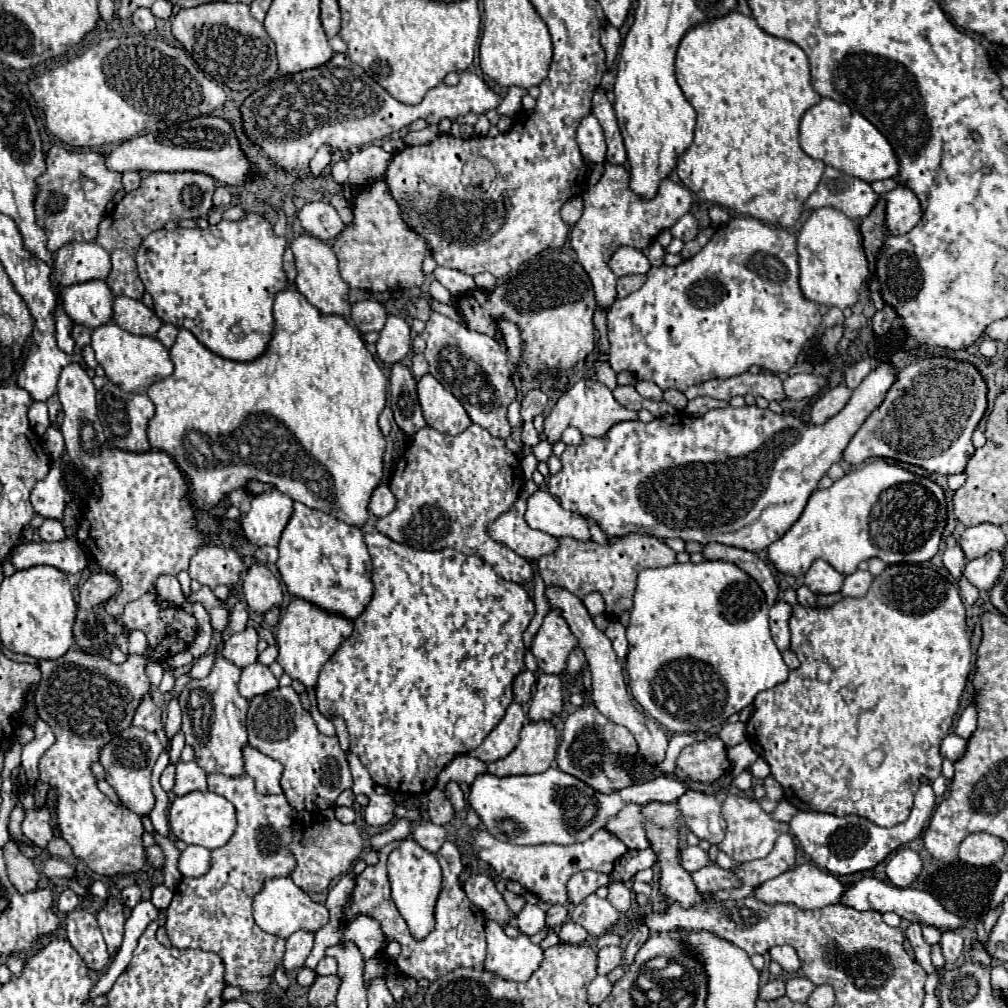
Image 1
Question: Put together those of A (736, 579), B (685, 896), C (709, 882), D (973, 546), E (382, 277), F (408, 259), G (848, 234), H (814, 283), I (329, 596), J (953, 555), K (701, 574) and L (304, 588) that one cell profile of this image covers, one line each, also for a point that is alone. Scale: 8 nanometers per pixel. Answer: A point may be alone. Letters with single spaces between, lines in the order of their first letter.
A K
B
C
D
E F
G H
I L
J

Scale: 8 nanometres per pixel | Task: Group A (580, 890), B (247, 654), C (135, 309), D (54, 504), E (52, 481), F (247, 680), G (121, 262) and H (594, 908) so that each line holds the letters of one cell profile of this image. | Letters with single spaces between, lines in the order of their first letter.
A
B
C
D E
F
G
H

